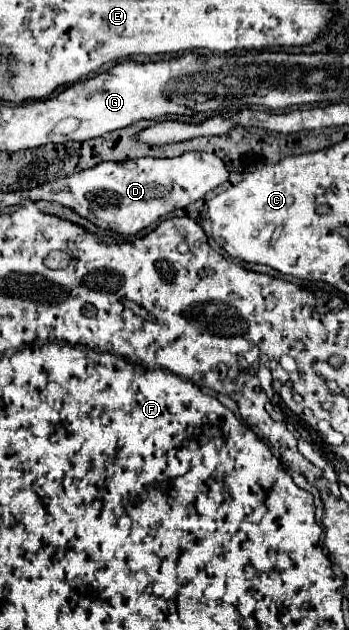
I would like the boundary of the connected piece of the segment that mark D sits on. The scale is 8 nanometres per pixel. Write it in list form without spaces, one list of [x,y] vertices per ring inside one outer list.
[[[191,151],[173,159],[127,159],[119,163],[103,161],[91,169],[27,189],[23,191],[23,197],[29,201],[43,199],[65,205],[101,229],[111,229],[121,235],[137,235],[159,217],[187,207],[227,179],[229,171],[219,157]]]

